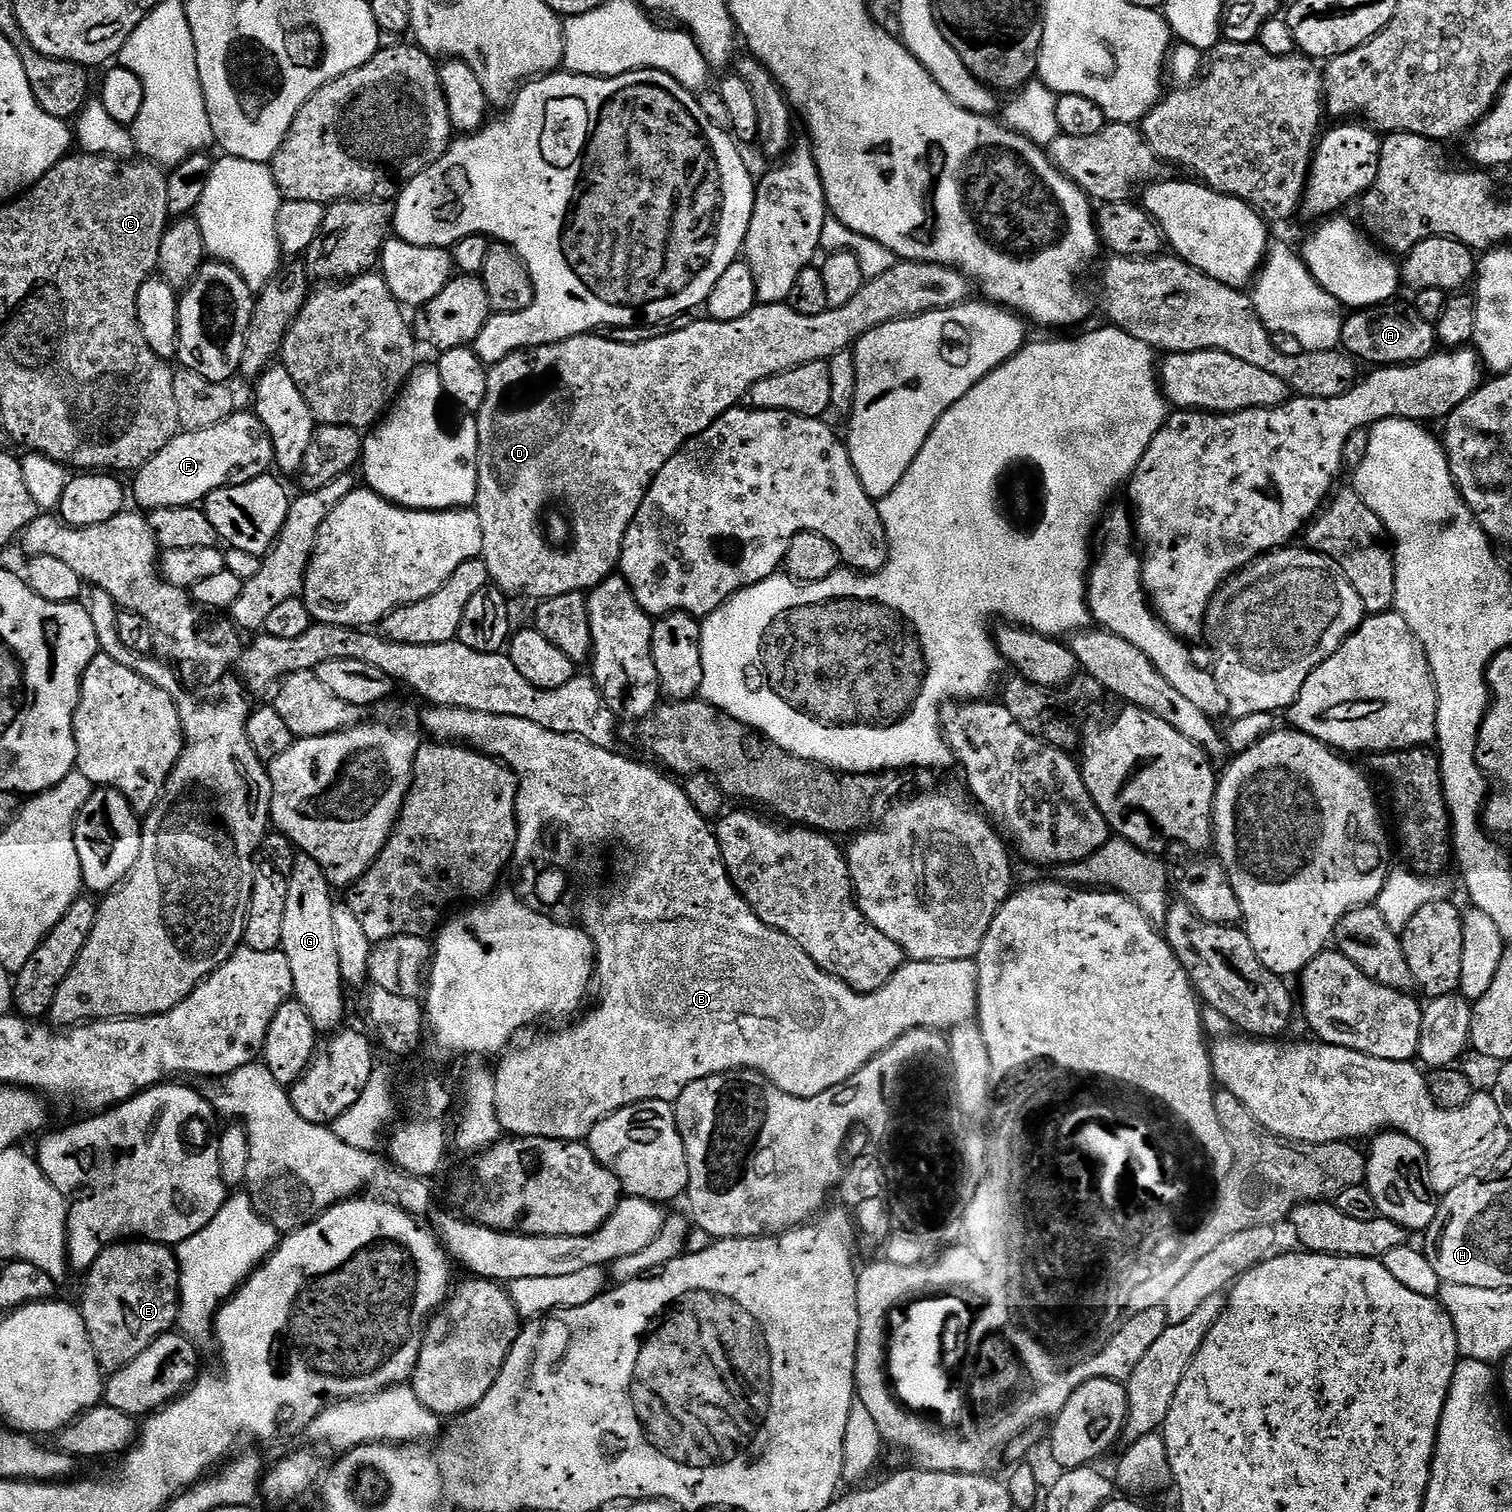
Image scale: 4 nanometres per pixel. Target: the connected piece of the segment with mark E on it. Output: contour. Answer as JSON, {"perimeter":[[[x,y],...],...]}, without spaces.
{"perimeter":[[[150,1240],[114,1243],[98,1254],[83,1280],[84,1293],[78,1299],[78,1307],[86,1322],[86,1334],[90,1334],[96,1361],[105,1373],[122,1370],[122,1366],[134,1362],[150,1342],[177,1327],[180,1319],[180,1263],[169,1245],[153,1244]]]}

